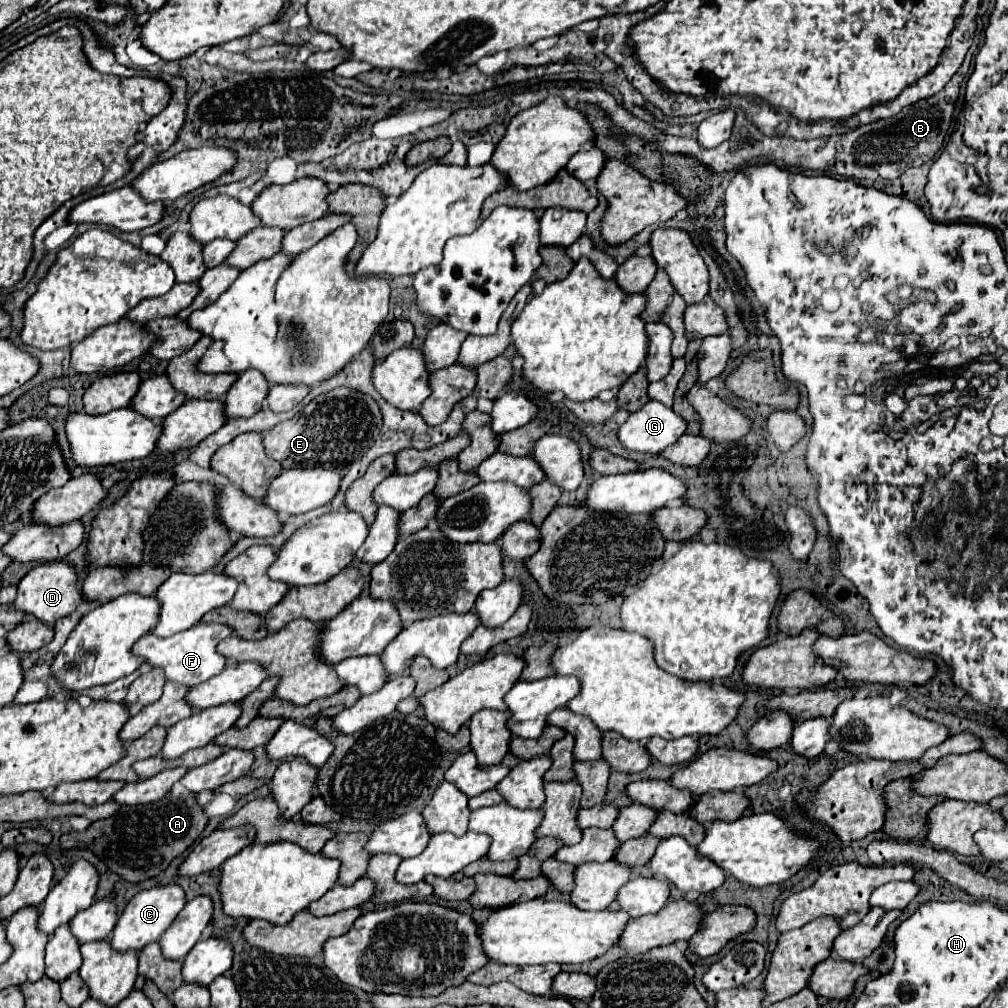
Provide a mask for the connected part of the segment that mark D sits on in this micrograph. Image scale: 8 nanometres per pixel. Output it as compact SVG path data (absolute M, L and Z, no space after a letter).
M60 560L60 562L46 562L46 564L34 566L20 580L14 606L18 606L18 610L22 610L22 612L46 622L46 624L54 624L56 620L72 614L82 602L84 602L84 598L82 598L82 592L78 588L78 576L76 576L74 566Z

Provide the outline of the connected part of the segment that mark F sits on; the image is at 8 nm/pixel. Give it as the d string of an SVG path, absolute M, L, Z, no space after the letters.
M200 622L198 626L192 626L190 630L178 632L168 638L160 638L156 634L146 634L142 636L136 646L134 654L144 656L146 662L150 662L156 668L162 668L166 672L166 678L172 682L180 682L184 686L198 686L200 682L206 682L208 678L220 674L226 666L226 658L218 654L216 646L220 640L230 636L234 632L232 626L228 624L214 624L214 622Z

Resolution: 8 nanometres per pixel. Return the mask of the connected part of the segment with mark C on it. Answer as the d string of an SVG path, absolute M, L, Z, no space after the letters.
M168 884L168 886L154 886L150 890L142 890L138 892L124 908L122 916L118 918L118 924L112 932L112 948L114 950L142 950L146 944L156 942L166 930L168 926L174 922L174 918L180 914L180 910L186 904L186 896L184 890L176 884Z

